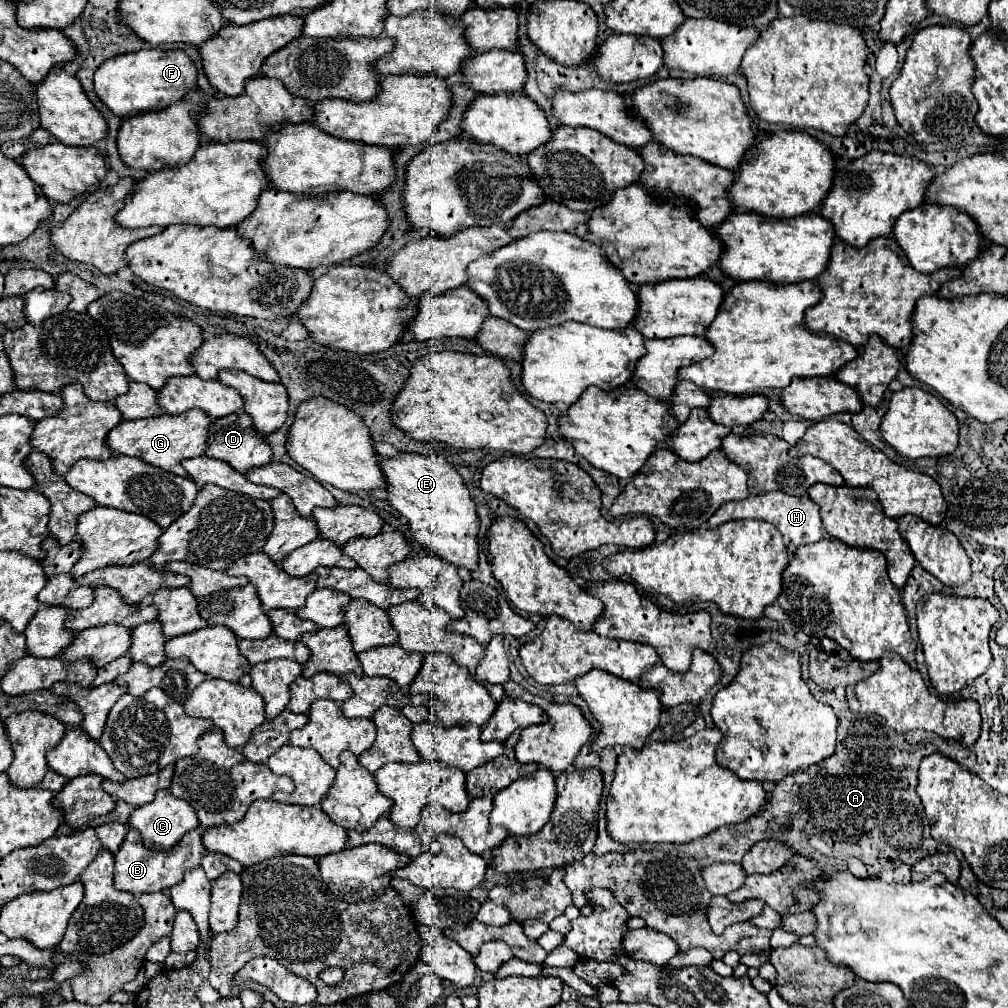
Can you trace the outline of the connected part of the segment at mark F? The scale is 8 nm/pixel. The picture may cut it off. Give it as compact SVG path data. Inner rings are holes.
M142 49L118 55L98 69L94 75L94 89L98 97L118 115L132 117L146 111L160 111L180 101L190 89L196 87L198 71L192 59L180 49Z

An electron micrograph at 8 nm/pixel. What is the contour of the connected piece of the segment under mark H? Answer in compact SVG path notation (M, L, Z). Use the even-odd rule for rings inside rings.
M770 491L770 493L758 493L758 495L750 495L744 501L730 501L724 503L708 521L708 525L714 529L722 523L728 521L736 521L736 519L762 519L766 523L772 523L786 539L790 539L796 547L800 545L808 545L808 543L816 543L824 537L822 533L822 519L820 519L820 509L814 501L810 501L808 497L792 497L788 493L782 491Z

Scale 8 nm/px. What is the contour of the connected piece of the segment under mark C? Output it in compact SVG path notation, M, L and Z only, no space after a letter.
M168 789L158 791L158 795L156 795L156 799L152 803L134 809L132 815L130 815L130 827L140 831L144 847L152 849L152 851L168 851L168 849L172 849L188 831L196 829L198 825L200 825L200 821L196 817L196 811L192 809L192 805L178 799L178 797L174 797Z

